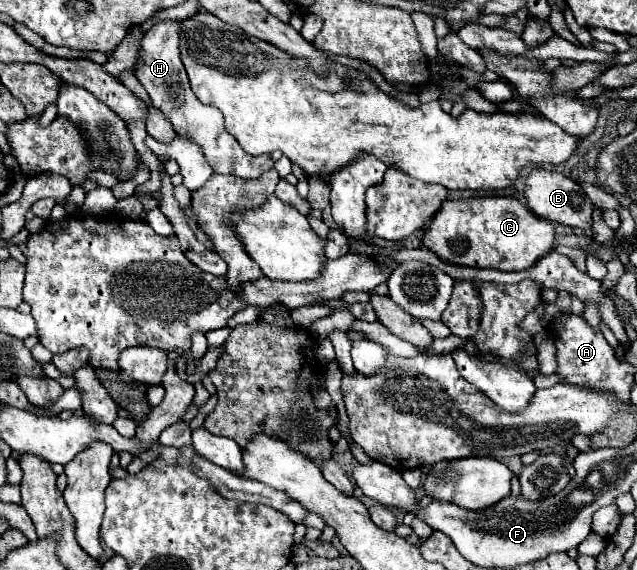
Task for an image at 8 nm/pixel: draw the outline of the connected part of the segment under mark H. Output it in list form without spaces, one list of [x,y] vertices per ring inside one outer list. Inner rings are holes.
[[[174,20],[158,22],[144,34],[144,38],[140,42],[140,52],[138,52],[134,72],[136,72],[138,82],[146,88],[146,92],[152,100],[152,106],[158,108],[170,120],[170,124],[174,126],[178,136],[184,136],[202,148],[206,162],[210,164],[210,168],[216,174],[234,174],[238,178],[252,180],[252,178],[258,178],[260,174],[264,174],[266,170],[274,168],[274,160],[268,154],[252,156],[252,154],[246,154],[244,150],[240,150],[240,144],[224,128],[222,112],[216,106],[202,104],[194,96],[188,76],[186,76],[186,70],[182,68],[182,62],[180,62],[178,22],[174,22]]]

